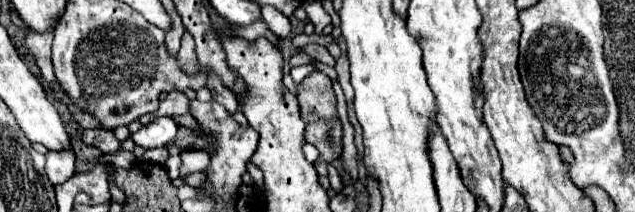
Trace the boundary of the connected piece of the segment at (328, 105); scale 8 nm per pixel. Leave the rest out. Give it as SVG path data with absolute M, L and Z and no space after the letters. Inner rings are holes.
M313 71L311 75L307 75L307 77L297 85L297 91L299 91L301 119L303 119L303 123L305 123L305 141L313 143L313 145L319 149L319 159L317 159L313 165L317 167L321 161L331 163L333 159L339 159L339 157L341 157L341 123L337 121L335 93L333 93L331 79L329 79L325 73L321 73L321 71ZM327 133L333 135L335 149L333 149L333 143L329 143Z

